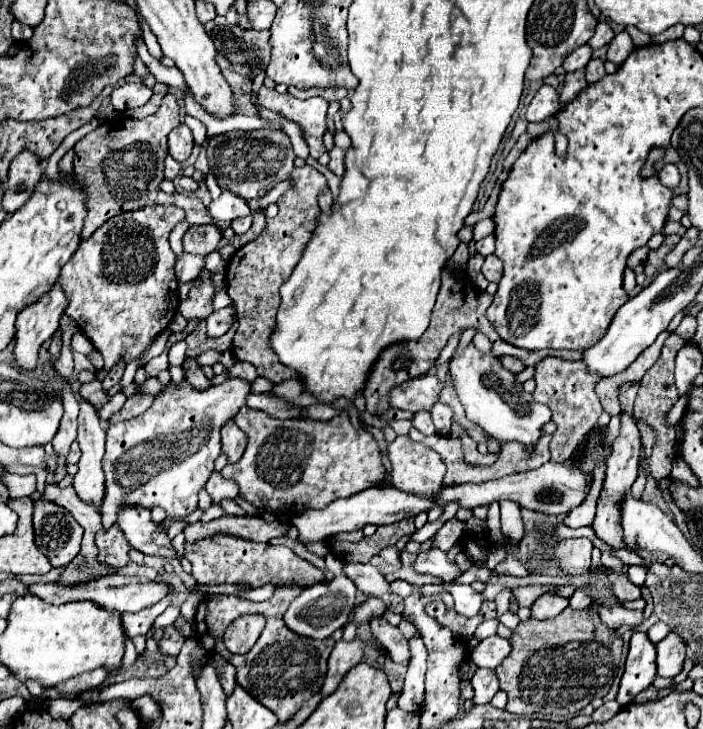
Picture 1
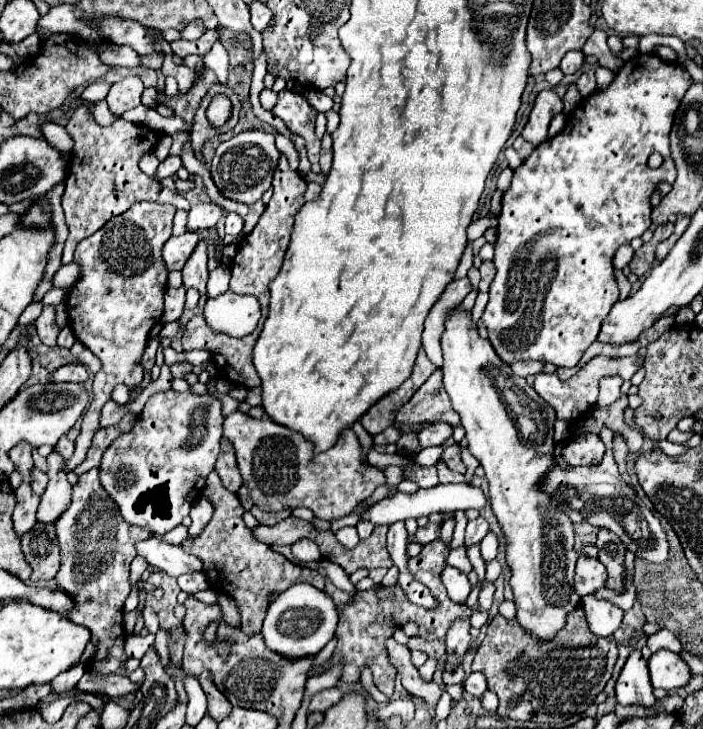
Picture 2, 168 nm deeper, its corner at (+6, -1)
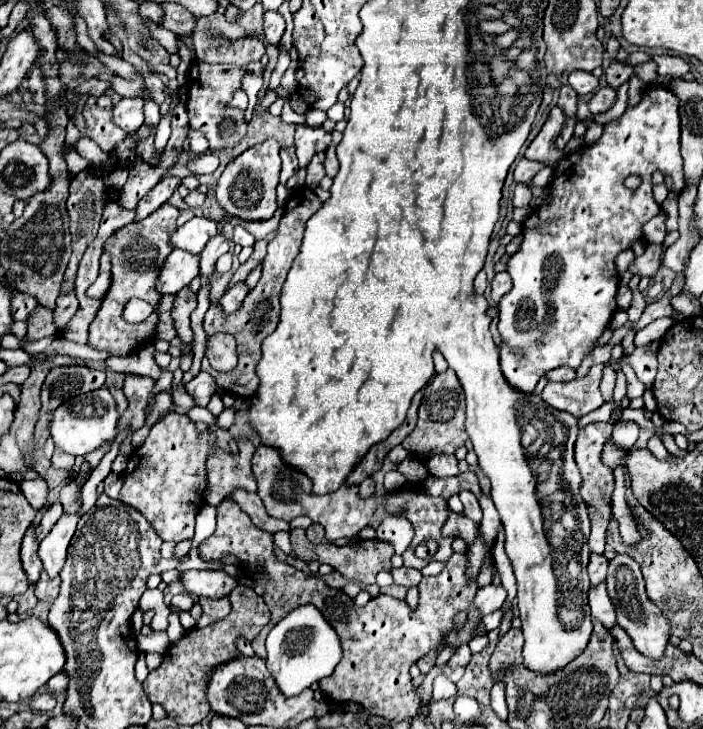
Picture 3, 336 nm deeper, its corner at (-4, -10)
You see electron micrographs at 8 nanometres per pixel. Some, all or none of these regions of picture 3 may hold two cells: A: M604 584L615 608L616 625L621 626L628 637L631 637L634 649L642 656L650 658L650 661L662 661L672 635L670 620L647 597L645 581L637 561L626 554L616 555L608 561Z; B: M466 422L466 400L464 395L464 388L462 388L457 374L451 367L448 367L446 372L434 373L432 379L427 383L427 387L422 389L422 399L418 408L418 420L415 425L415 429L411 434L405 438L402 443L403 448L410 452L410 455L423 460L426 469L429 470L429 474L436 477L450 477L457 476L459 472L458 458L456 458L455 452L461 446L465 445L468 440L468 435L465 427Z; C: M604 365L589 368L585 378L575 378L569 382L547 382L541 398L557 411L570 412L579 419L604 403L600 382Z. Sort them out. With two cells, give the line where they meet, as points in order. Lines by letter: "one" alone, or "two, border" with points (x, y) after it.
A: one
B: two, border (453, 455), (436, 454), (423, 460)
C: one

